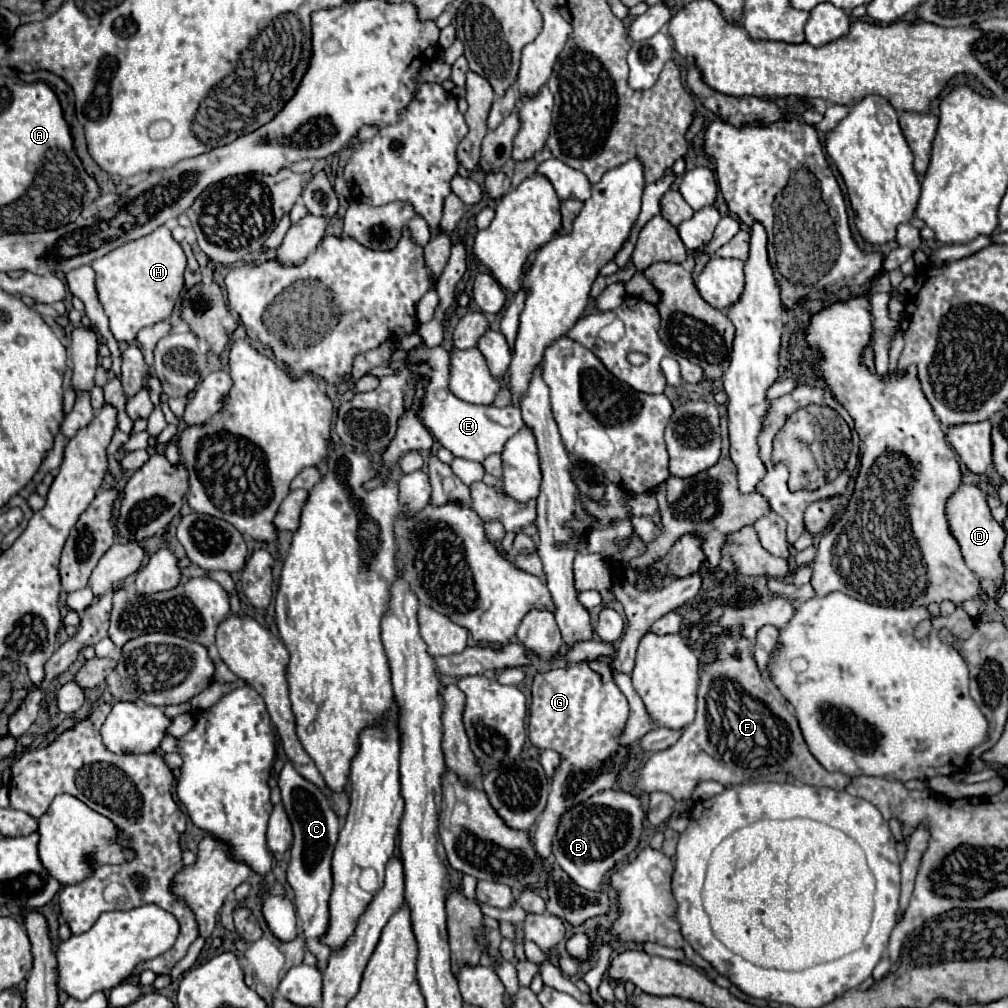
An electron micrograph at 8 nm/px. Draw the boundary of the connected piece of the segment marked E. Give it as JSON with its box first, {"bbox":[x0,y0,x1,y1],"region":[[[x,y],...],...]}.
{"bbox":[407,346,525,462],"region":[[[419,346],[407,352],[407,372],[415,376],[415,386],[425,384],[425,394],[419,400],[419,418],[435,440],[445,446],[453,456],[483,462],[491,454],[499,454],[505,442],[521,430],[525,424],[521,412],[515,406],[497,408],[497,406],[475,406],[455,398],[447,386],[449,380],[449,352],[443,346]]]}

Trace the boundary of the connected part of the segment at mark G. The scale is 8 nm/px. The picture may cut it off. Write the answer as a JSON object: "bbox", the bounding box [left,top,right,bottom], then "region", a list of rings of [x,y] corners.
{"bbox":[529,660,629,860],"region":[[[601,660],[579,662],[537,674],[531,694],[529,740],[541,750],[557,750],[563,758],[553,776],[547,808],[539,816],[533,836],[537,856],[547,860],[551,854],[549,842],[557,832],[557,818],[561,818],[561,814],[565,814],[565,810],[573,808],[577,802],[583,802],[585,798],[607,790],[617,782],[617,774],[623,770],[627,760],[627,746],[621,746],[617,738],[625,728],[629,704],[613,680],[613,668]]]}

